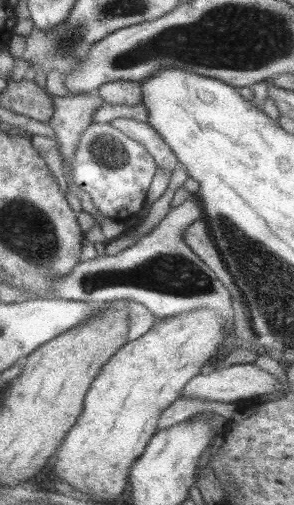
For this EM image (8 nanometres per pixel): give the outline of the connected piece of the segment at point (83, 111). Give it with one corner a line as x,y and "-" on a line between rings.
47,92
55,104
55,113
48,124
59,139
60,156
73,167
74,155
80,137
93,123
93,115
104,101
95,92
64,97

